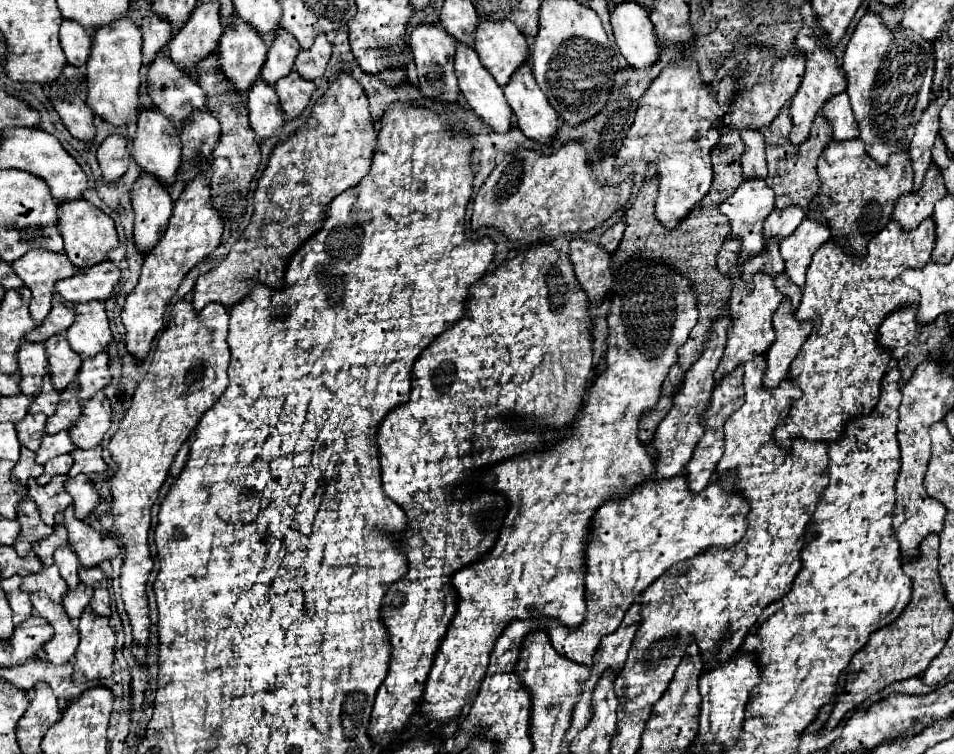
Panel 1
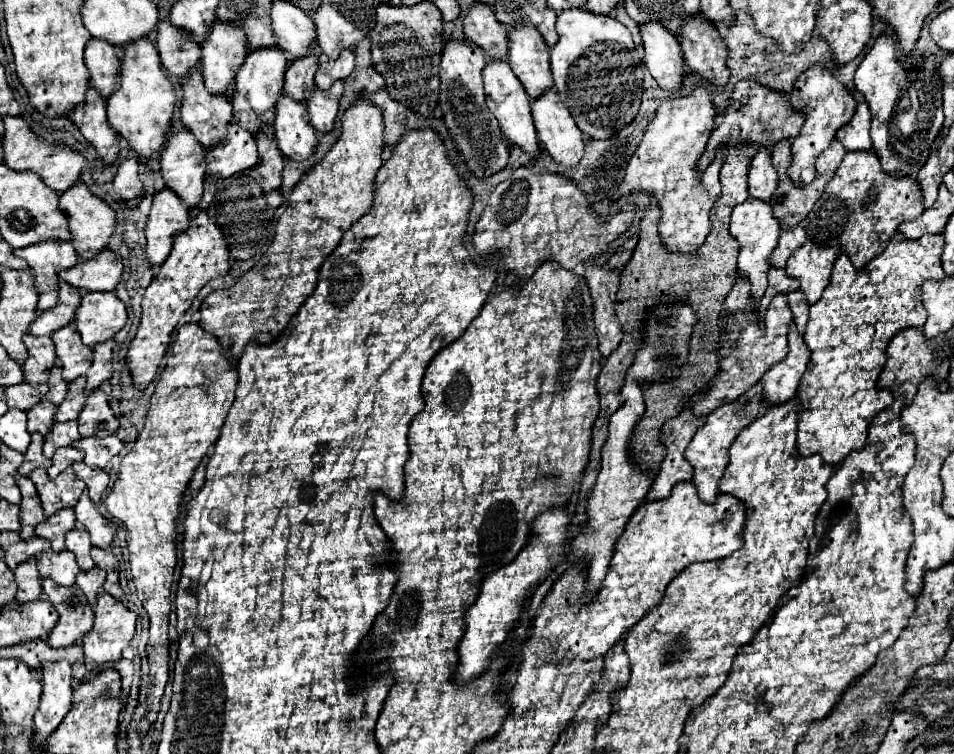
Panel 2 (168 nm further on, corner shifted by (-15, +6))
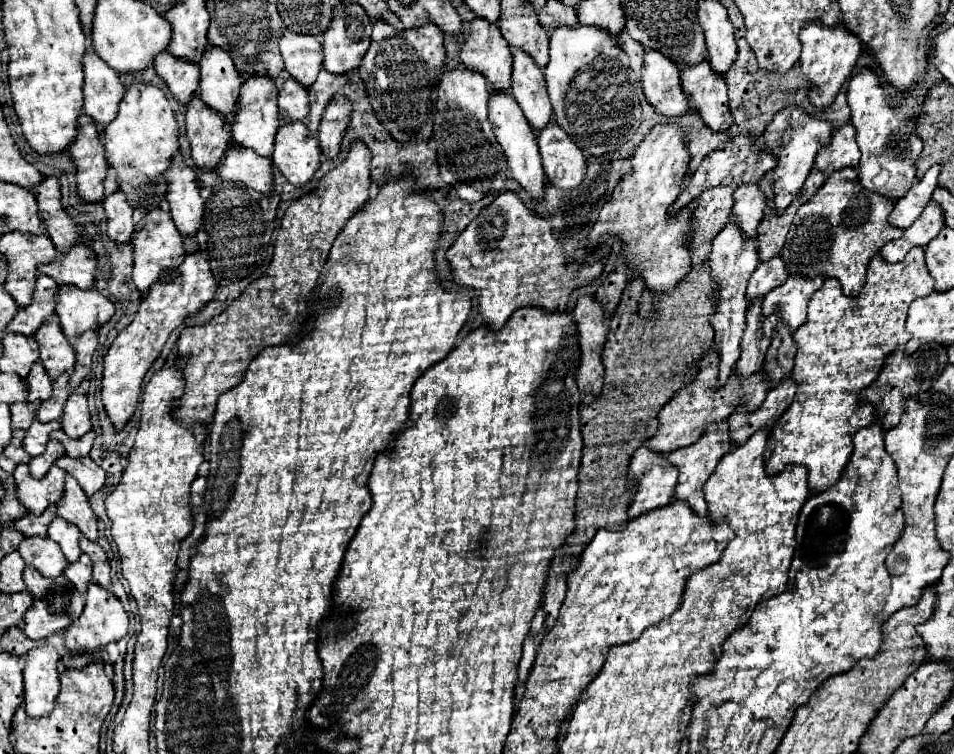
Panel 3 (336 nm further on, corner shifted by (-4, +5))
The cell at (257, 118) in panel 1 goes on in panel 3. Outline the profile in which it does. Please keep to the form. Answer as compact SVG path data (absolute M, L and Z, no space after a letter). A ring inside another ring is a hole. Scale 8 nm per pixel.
M303 122L281 124L275 136L273 164L295 186L307 184L321 164L317 136Z

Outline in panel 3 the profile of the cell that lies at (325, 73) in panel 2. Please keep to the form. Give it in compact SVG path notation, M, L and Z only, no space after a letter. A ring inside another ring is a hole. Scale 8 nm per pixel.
M321 70L315 84L309 88L309 98L311 98L311 114L309 114L309 124L307 128L311 132L317 132L317 124L321 120L321 114L331 100L331 96L347 84L347 74L329 74L327 70Z

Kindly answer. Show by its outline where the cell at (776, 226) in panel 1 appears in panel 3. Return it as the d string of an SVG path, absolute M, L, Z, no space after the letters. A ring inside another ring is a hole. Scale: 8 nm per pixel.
M777 254L775 258L769 258L765 262L759 262L759 266L755 268L755 272L749 278L747 298L765 296L769 290L783 284L785 278L787 278L787 266L785 266L785 260L781 258L781 254Z

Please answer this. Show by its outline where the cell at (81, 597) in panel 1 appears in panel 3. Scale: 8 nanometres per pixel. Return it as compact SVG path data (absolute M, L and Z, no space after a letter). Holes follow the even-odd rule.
M81 554L79 562L73 562L65 568L63 572L67 576L67 580L81 592L85 594L87 592L87 586L91 582L91 560L87 554Z

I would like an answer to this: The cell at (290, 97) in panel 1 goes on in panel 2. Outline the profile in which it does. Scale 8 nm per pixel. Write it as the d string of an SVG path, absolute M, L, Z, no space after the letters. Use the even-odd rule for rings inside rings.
M314 89L306 101L306 107L310 113L310 123L316 131L320 131L320 133L332 133L334 131L340 103L328 91Z

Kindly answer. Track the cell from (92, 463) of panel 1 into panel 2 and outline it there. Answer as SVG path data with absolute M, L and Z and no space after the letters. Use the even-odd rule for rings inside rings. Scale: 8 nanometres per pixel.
M110 435L110 437L88 437L88 439L80 439L74 443L76 447L80 447L86 455L84 455L84 463L90 465L90 467L100 467L104 469L110 459L114 455L118 455L124 447L124 443L116 437L116 435Z

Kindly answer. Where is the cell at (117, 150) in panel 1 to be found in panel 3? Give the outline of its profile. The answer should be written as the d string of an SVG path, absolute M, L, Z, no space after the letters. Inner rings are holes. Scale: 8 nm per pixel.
M115 190L113 194L105 196L103 206L105 206L107 218L109 218L107 234L115 242L129 242L135 226L133 226L133 220L131 220L133 210L131 210L127 198L121 194L121 190Z

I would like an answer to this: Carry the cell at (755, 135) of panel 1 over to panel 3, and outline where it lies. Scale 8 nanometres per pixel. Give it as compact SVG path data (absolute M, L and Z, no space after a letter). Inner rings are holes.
M757 184L737 186L733 192L733 216L737 216L737 224L749 234L757 234L757 226L763 218L765 210L765 194L759 190Z

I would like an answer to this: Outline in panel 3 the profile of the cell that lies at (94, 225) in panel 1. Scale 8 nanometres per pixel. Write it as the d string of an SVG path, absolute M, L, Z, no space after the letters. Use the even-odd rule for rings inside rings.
M57 176L45 178L33 188L39 202L39 216L47 224L47 234L61 254L67 254L81 240L81 226L73 222L61 204L61 184Z

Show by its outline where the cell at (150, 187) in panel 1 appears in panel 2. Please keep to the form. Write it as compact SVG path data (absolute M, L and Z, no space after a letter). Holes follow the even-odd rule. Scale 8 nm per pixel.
M164 189L154 195L152 211L146 221L146 257L160 267L172 251L174 237L190 227L190 209L174 191Z

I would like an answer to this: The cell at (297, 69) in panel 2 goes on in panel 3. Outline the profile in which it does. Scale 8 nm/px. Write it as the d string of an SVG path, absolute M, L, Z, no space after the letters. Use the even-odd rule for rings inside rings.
M287 78L279 98L279 114L285 122L293 122L293 120L303 120L309 114L309 94L307 88L301 86L295 78Z

